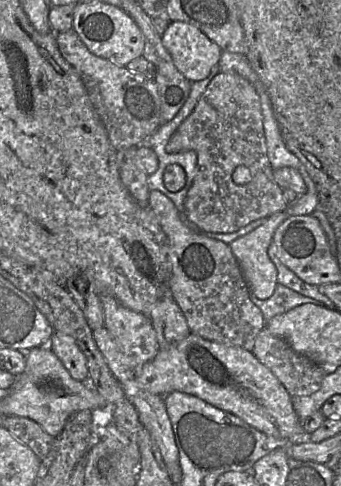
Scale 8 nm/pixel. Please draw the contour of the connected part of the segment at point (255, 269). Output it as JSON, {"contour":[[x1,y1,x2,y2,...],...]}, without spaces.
{"contour":[[285,211,275,213,265,223,229,244,250,292,259,299,271,297,278,284,277,270,268,256,268,248,276,229,288,217]]}

